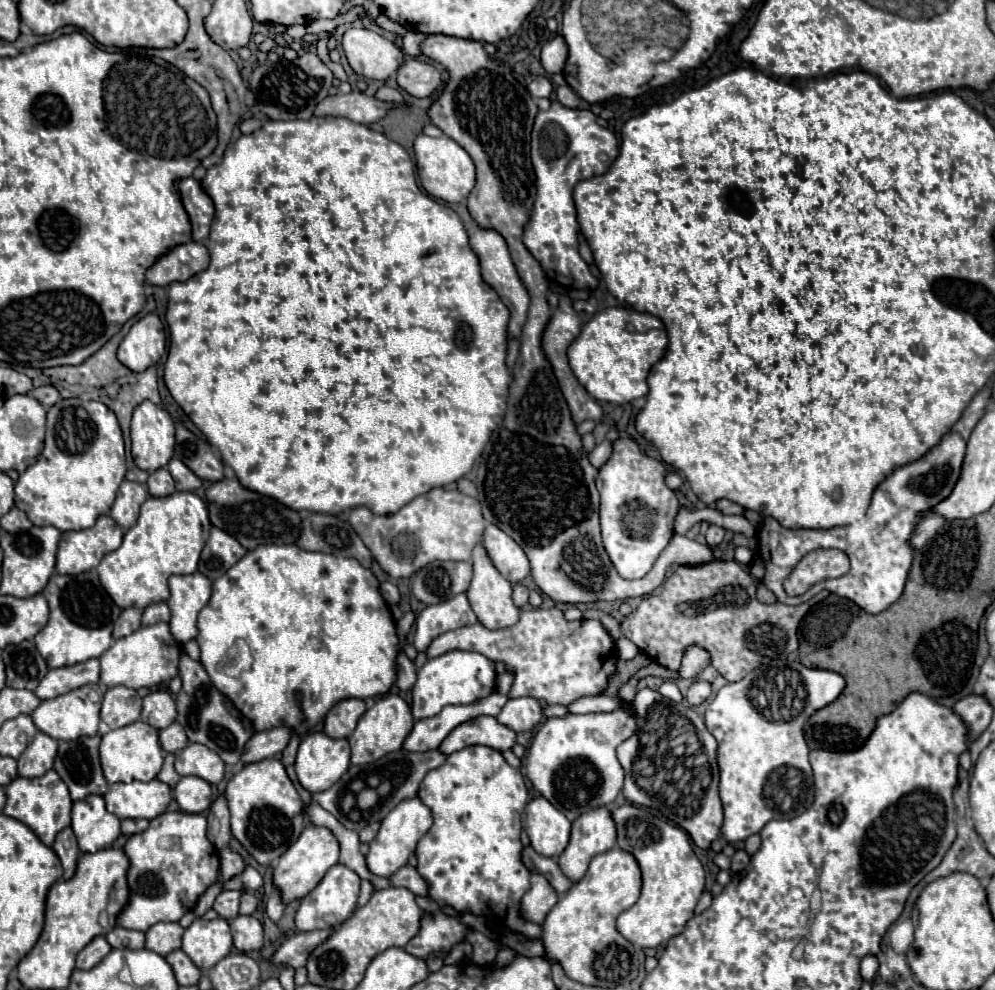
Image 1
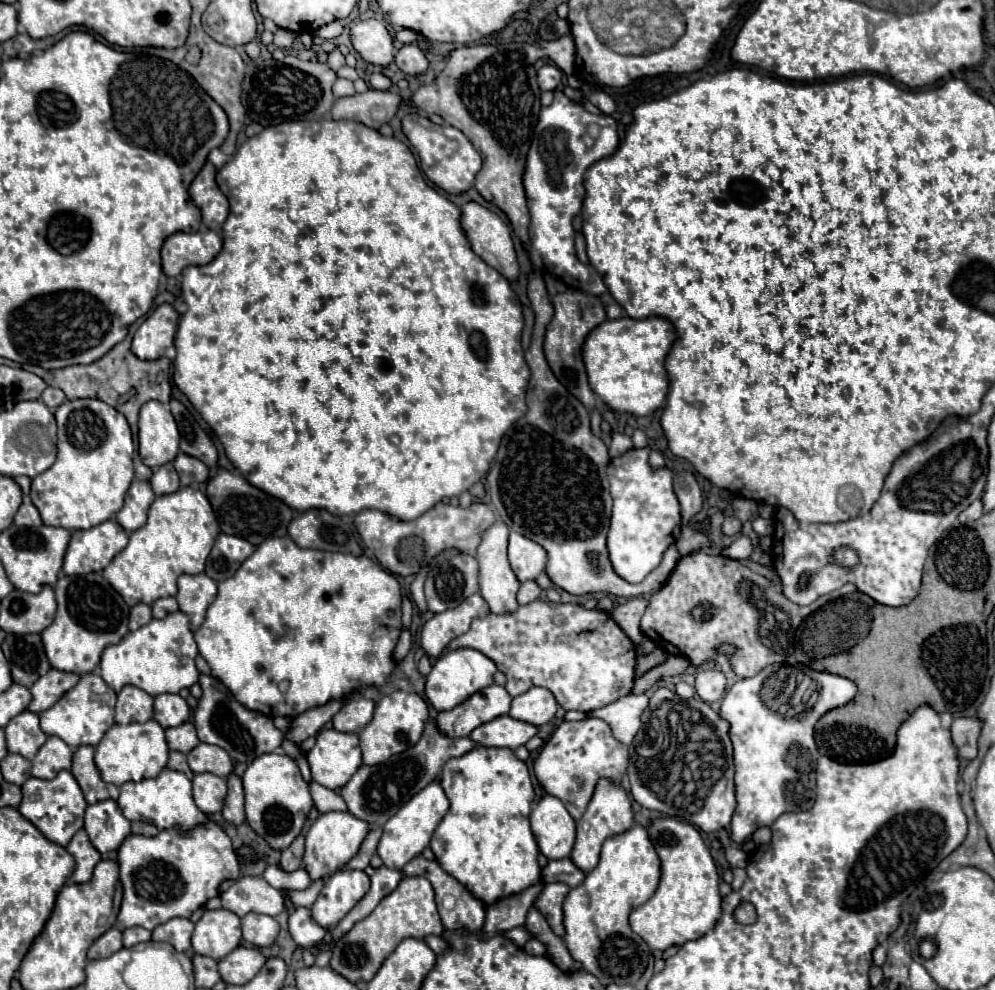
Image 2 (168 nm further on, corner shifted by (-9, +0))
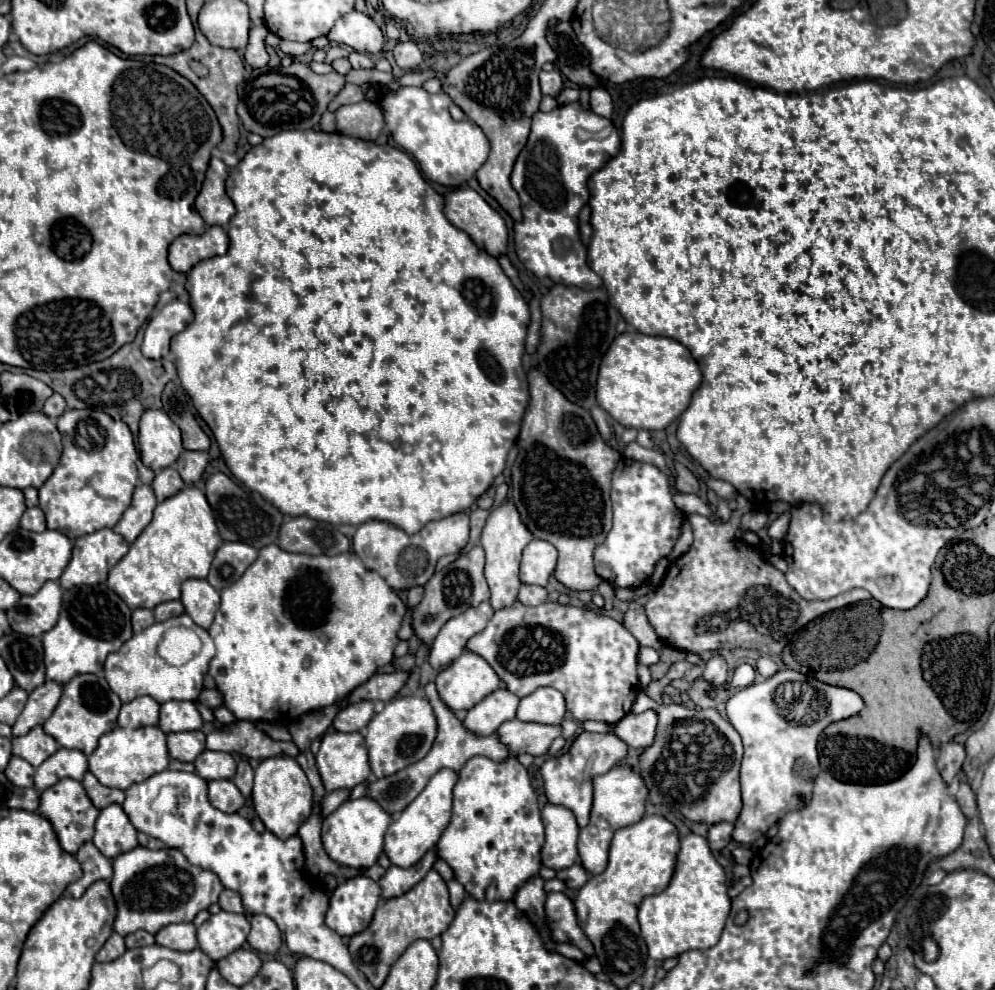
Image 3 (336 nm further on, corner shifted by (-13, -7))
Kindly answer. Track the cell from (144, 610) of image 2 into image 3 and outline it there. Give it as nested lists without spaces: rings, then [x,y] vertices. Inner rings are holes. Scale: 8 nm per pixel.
[[[147,608],[133,610],[133,632],[135,634],[139,634],[143,628],[149,628],[151,624],[155,624],[153,610],[147,610]]]

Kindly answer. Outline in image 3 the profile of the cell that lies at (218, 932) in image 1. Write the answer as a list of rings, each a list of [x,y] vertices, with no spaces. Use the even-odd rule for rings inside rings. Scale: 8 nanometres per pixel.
[[[221,910],[201,924],[201,928],[197,930],[197,942],[199,948],[213,962],[217,962],[239,950],[245,944],[249,930],[249,920],[243,914],[231,914]]]

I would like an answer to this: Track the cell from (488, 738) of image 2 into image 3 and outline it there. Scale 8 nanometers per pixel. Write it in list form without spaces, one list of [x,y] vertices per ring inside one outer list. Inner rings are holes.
[[[509,720],[503,722],[497,728],[497,736],[501,744],[513,754],[531,754],[531,756],[543,756],[551,742],[561,736],[561,726],[549,726],[549,724],[533,724],[533,722],[521,722],[521,720]]]

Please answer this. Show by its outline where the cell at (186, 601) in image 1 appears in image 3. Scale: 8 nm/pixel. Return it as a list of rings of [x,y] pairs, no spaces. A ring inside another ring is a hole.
[[[189,578],[181,584],[181,602],[195,624],[209,628],[219,608],[219,592],[207,580]]]

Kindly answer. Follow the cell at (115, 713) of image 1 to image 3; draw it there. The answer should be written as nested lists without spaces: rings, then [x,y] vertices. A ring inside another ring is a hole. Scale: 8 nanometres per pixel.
[[[139,696],[121,706],[121,714],[117,722],[125,730],[153,726],[159,722],[159,704],[151,696]]]

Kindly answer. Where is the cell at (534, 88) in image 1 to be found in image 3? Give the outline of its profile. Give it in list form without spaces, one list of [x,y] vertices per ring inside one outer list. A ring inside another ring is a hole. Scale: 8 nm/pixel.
[[[557,70],[541,72],[539,80],[541,80],[541,92],[547,96],[559,96],[559,92],[563,90],[563,80]]]

